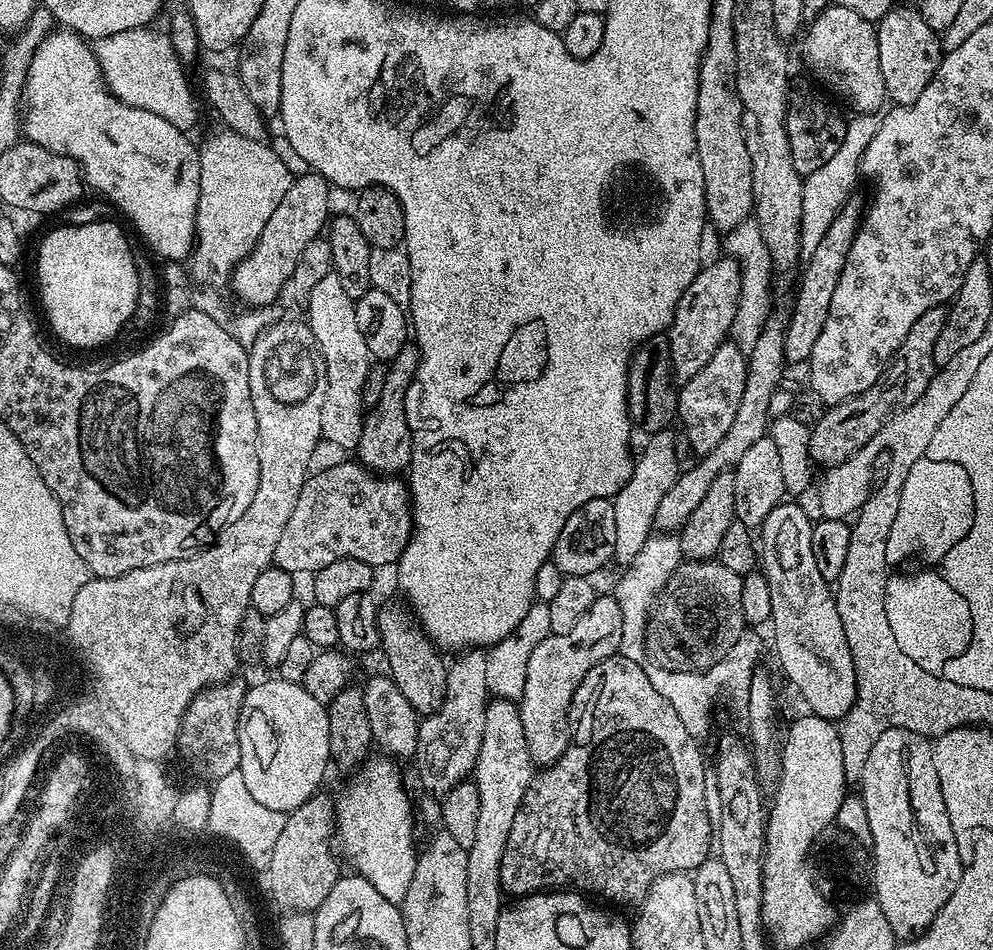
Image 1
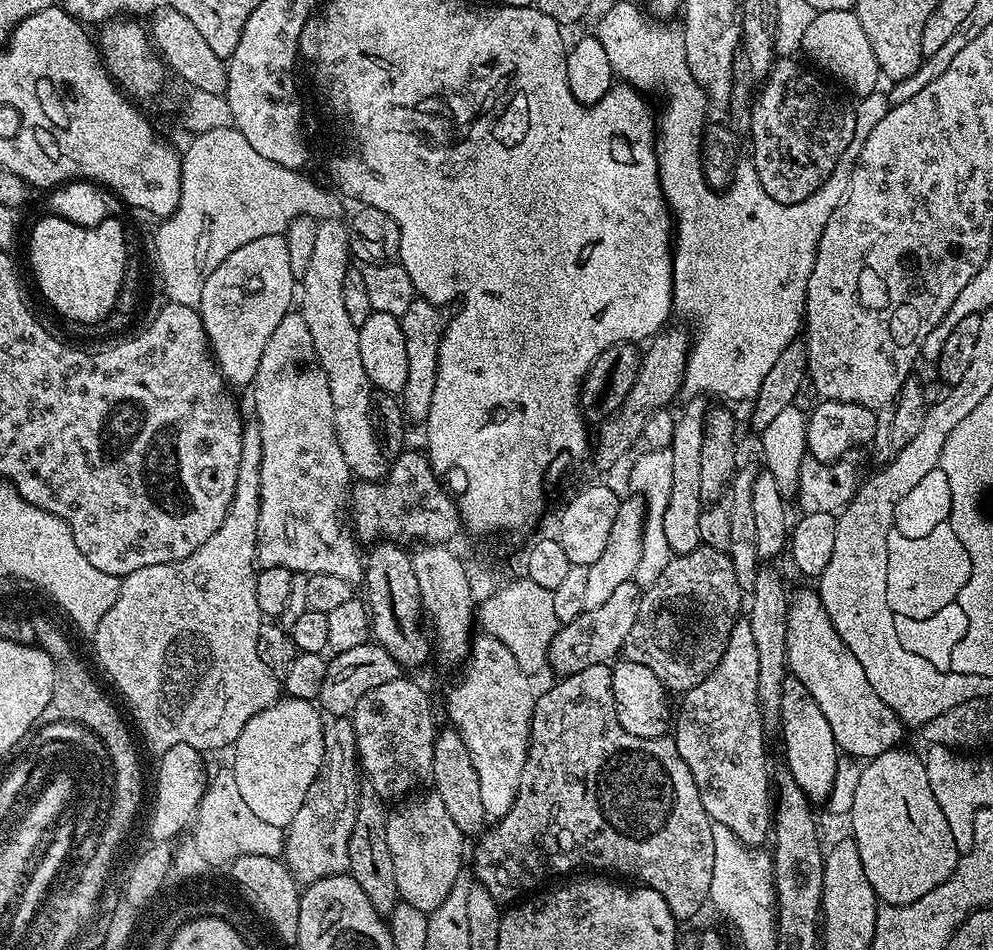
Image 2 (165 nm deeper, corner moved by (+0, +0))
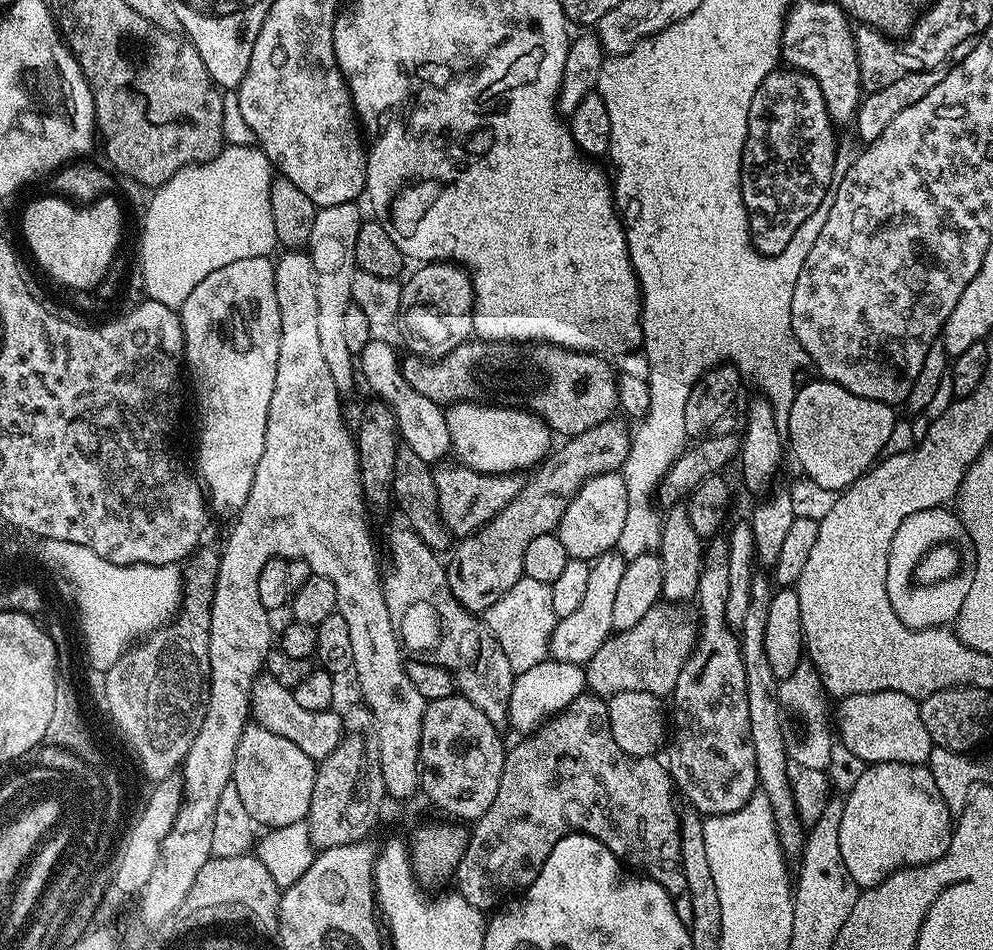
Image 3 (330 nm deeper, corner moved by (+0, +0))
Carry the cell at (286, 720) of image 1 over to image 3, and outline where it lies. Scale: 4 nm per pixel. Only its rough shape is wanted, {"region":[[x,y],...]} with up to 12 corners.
{"region":[[252,722],[232,783],[269,830],[307,817],[317,761]]}

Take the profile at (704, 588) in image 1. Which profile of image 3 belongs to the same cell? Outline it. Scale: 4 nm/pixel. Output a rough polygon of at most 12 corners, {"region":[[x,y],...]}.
{"region":[[658,603],[583,665],[601,698],[671,697],[698,620]]}

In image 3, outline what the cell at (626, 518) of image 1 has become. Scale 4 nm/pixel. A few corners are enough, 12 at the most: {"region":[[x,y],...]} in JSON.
{"region":[[624,557],[591,561],[582,606],[559,617],[551,659],[583,666],[613,635]]}

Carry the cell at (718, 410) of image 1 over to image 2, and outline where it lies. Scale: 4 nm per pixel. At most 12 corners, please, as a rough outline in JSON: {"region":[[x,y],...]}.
{"region":[[704,396],[676,416],[662,530],[678,556],[701,547]]}

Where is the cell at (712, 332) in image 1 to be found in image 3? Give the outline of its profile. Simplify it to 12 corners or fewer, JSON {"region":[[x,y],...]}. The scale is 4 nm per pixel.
{"region":[[629,425],[567,437],[514,502],[451,549],[454,598],[487,612],[590,478],[623,469]]}

